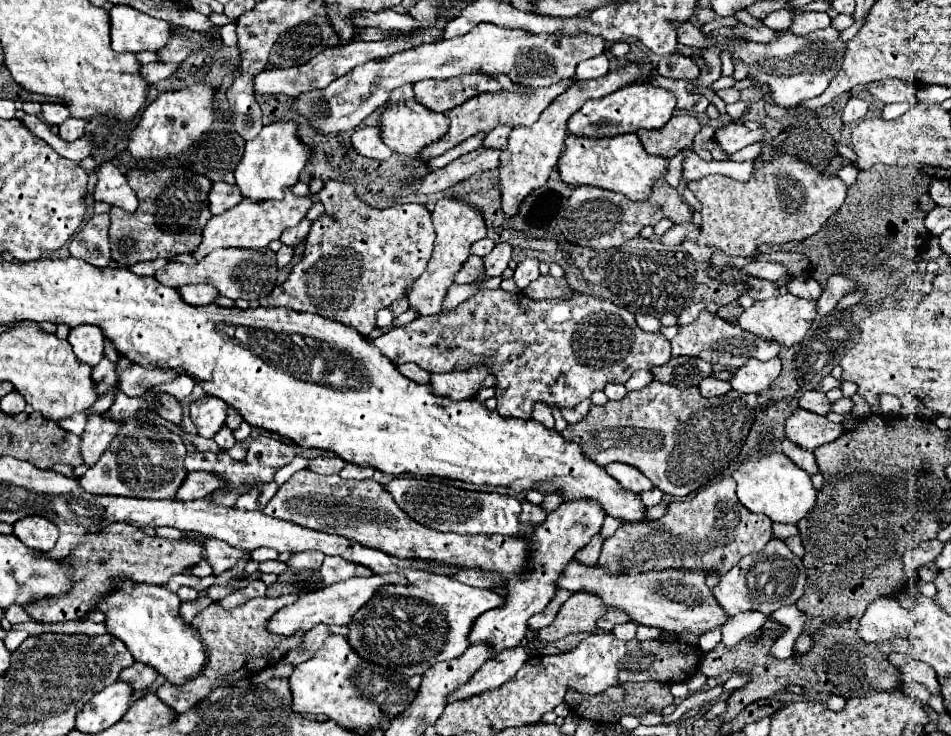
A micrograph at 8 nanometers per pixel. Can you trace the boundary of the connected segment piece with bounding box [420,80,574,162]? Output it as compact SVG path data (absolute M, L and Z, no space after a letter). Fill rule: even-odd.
M562 80L562 84L552 84L548 88L538 88L538 90L528 90L528 94L516 94L516 92L492 92L492 94L480 94L480 96L474 96L472 100L468 100L466 104L458 106L458 108L452 108L446 112L446 116L450 118L450 128L448 132L436 140L434 144L428 144L422 152L420 152L420 160L422 162L428 162L430 158L434 156L440 156L444 154L446 150L458 146L460 142L464 142L466 138L470 136L476 136L476 134L486 134L490 130L494 130L496 126L510 126L510 128L516 128L516 126L532 126L538 116L542 114L542 110L558 96L562 94L568 86L572 86L574 80Z

